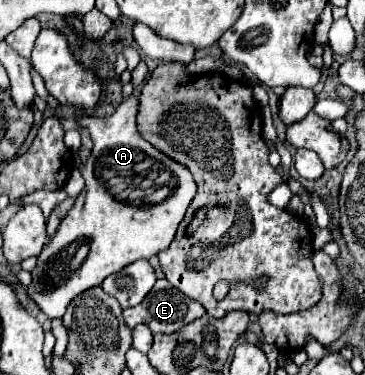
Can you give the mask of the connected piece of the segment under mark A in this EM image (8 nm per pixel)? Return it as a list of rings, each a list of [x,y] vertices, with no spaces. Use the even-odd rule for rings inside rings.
[[[135,95],[125,99],[117,107],[117,111],[105,119],[77,117],[77,123],[81,127],[87,127],[93,139],[91,157],[81,167],[85,189],[75,199],[73,209],[61,221],[55,237],[47,243],[47,247],[43,247],[37,267],[31,271],[33,281],[29,285],[31,299],[37,301],[43,313],[51,319],[63,317],[65,307],[73,297],[89,287],[99,285],[107,275],[121,271],[125,265],[137,259],[151,259],[159,251],[167,249],[193,197],[197,195],[197,185],[191,171],[141,139],[135,129],[135,117]],[[155,161],[171,171],[173,179],[177,181],[177,189],[173,189],[173,195],[159,205],[135,205],[133,201],[129,201],[129,193],[139,187],[145,173]]]

